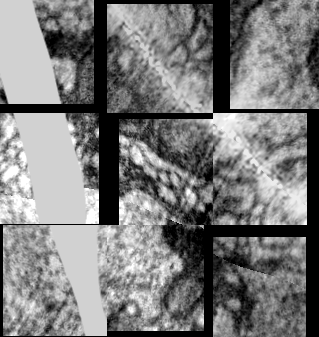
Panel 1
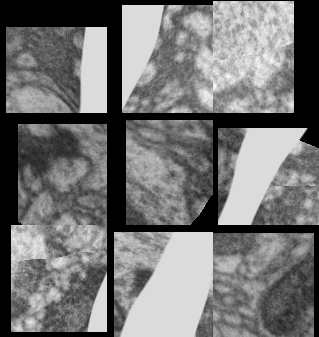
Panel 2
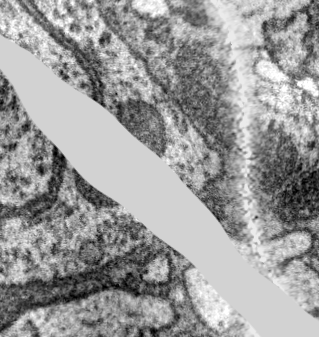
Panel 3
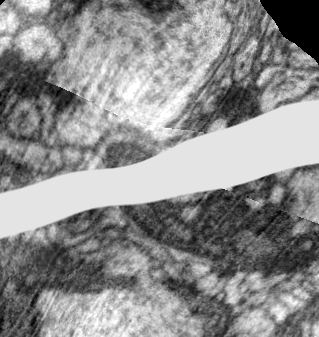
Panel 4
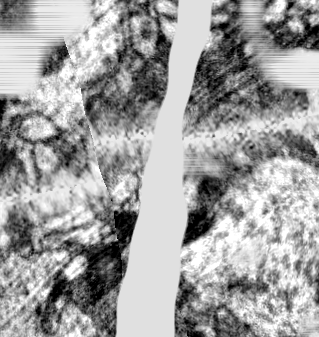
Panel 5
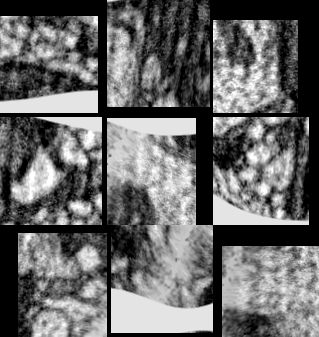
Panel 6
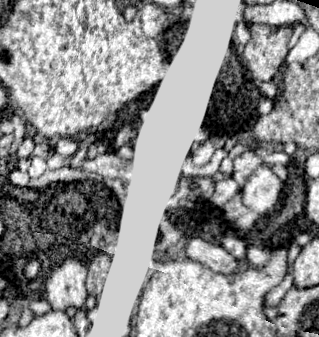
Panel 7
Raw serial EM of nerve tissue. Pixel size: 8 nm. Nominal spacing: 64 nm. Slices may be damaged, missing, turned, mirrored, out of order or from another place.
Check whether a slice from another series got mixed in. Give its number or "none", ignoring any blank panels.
3

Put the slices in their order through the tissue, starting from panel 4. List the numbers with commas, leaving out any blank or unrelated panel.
4, 2, 6, 5, 1, 7

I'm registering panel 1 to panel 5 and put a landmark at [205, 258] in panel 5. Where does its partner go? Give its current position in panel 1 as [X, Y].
[156, 260]

